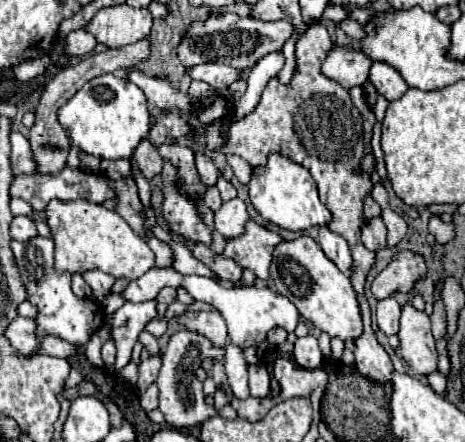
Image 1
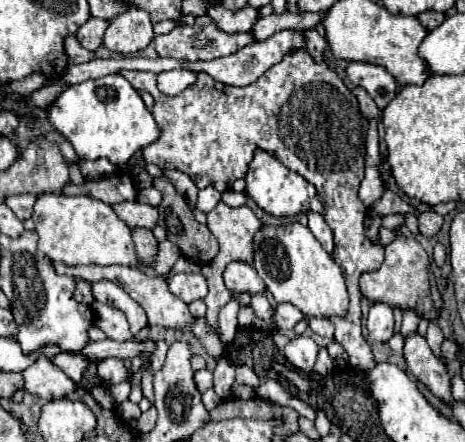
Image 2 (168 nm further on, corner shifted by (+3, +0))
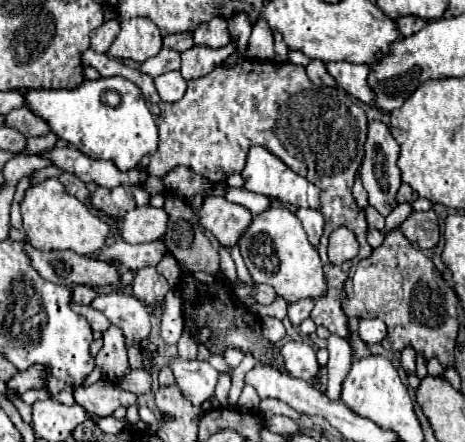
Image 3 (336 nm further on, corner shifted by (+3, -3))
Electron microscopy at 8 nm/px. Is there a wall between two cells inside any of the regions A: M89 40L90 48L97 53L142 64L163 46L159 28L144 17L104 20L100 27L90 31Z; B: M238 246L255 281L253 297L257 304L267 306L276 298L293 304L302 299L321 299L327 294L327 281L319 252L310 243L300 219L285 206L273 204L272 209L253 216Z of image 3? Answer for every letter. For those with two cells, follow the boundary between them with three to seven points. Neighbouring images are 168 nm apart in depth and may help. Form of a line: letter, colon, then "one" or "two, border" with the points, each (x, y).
A: two, border (119, 21), (119, 30), (106, 52)
B: two, border (255, 284), (268, 284), (278, 297)

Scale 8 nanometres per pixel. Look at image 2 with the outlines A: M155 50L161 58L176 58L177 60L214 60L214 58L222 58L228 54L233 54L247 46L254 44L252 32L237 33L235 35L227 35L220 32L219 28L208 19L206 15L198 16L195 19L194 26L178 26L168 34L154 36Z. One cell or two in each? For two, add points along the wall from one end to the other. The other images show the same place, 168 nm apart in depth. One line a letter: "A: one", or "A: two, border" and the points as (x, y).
A: one

